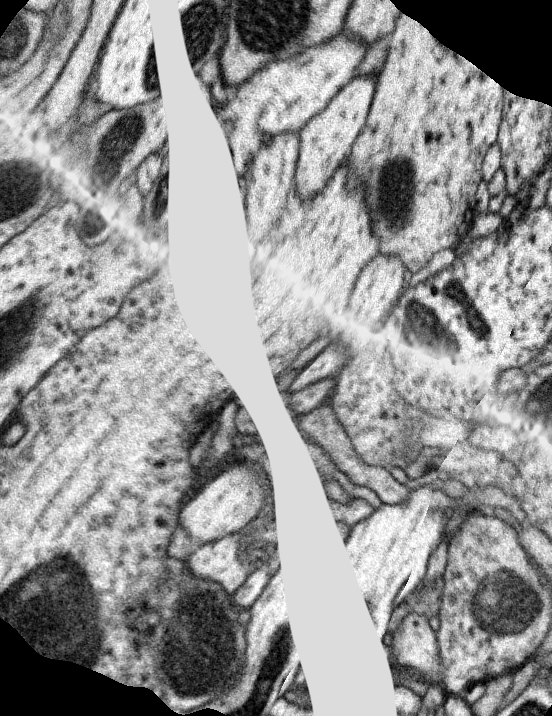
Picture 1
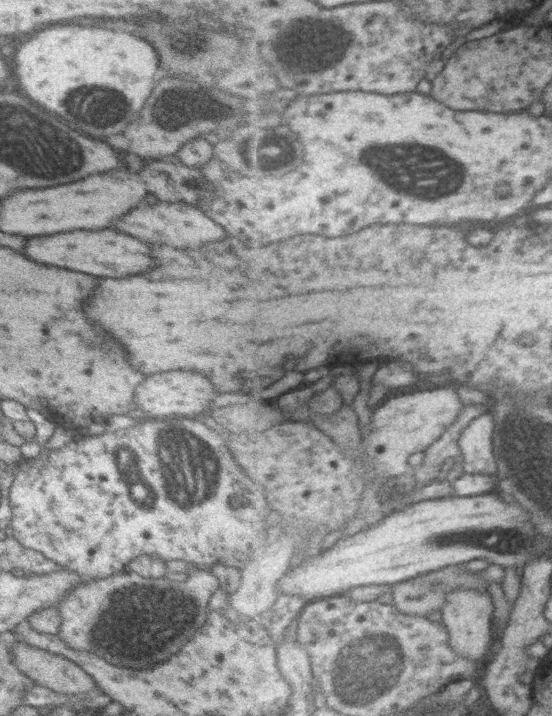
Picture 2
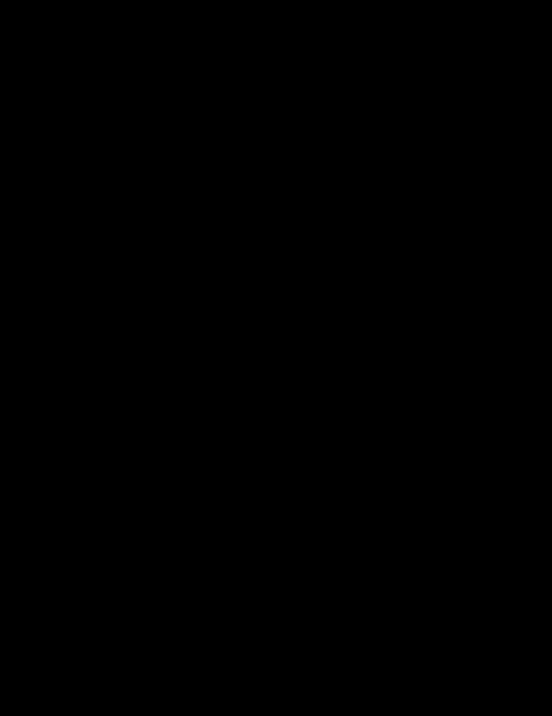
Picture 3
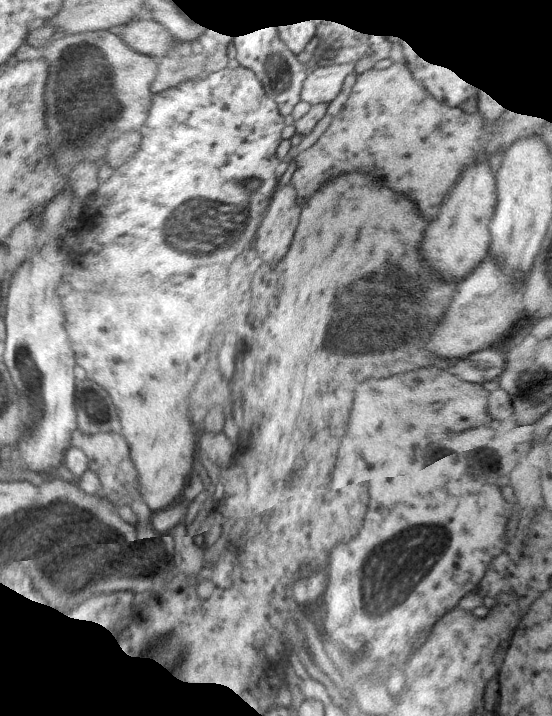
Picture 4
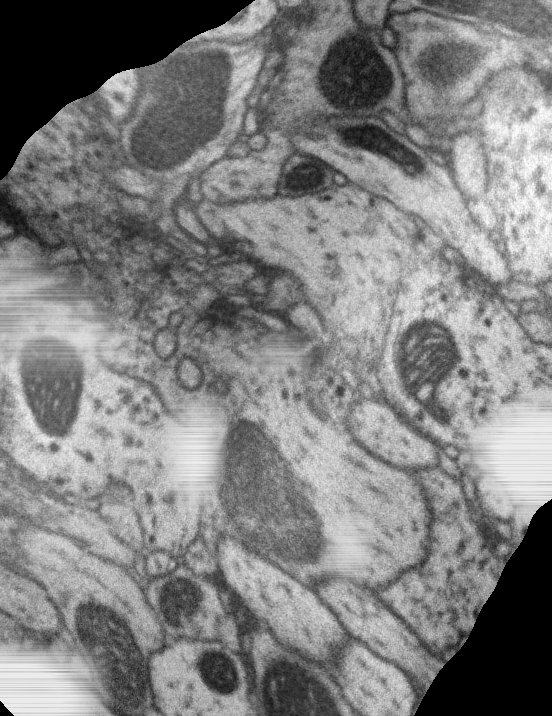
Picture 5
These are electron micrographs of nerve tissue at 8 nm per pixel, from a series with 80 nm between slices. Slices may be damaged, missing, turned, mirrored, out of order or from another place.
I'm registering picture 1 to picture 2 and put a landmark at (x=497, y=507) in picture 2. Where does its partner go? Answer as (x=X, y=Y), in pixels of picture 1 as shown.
(x=262, y=615)

